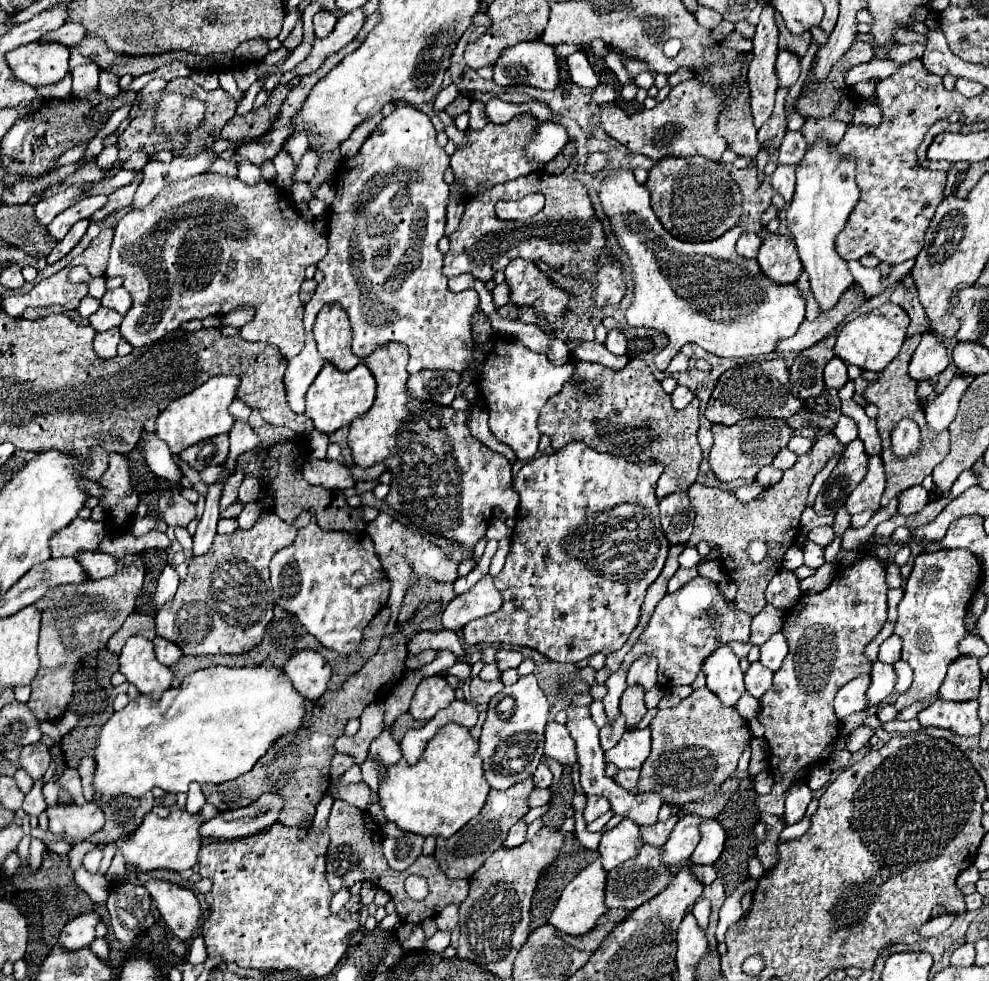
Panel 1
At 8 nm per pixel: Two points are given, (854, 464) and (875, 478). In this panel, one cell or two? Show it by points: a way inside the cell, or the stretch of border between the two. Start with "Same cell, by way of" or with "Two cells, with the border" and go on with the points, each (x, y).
Two cells, with the border (844, 507), (847, 498), (851, 495), (851, 492), (853, 492), (853, 490), (861, 483), (861, 480), (863, 480), (865, 474), (867, 474), (868, 456)

